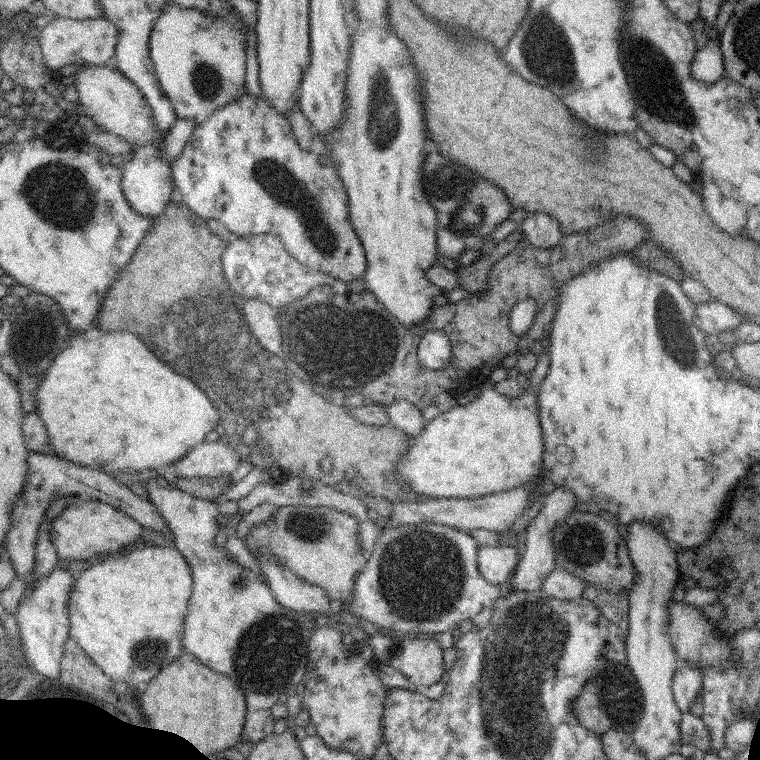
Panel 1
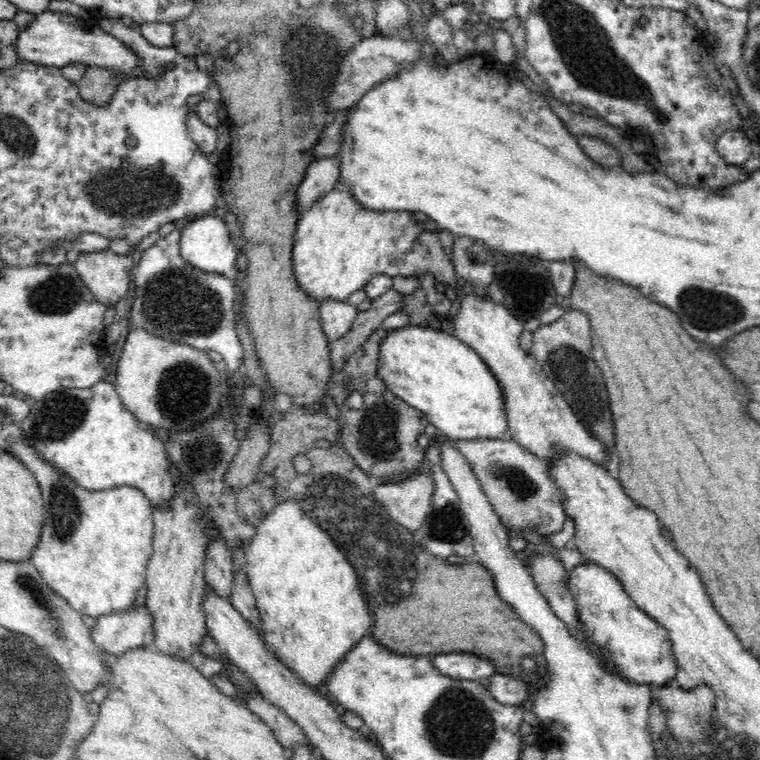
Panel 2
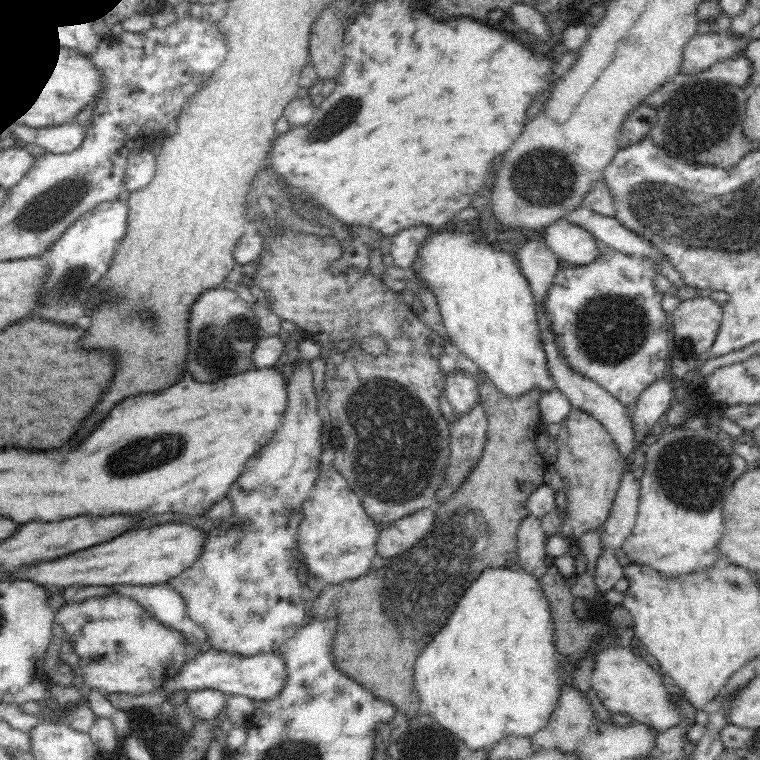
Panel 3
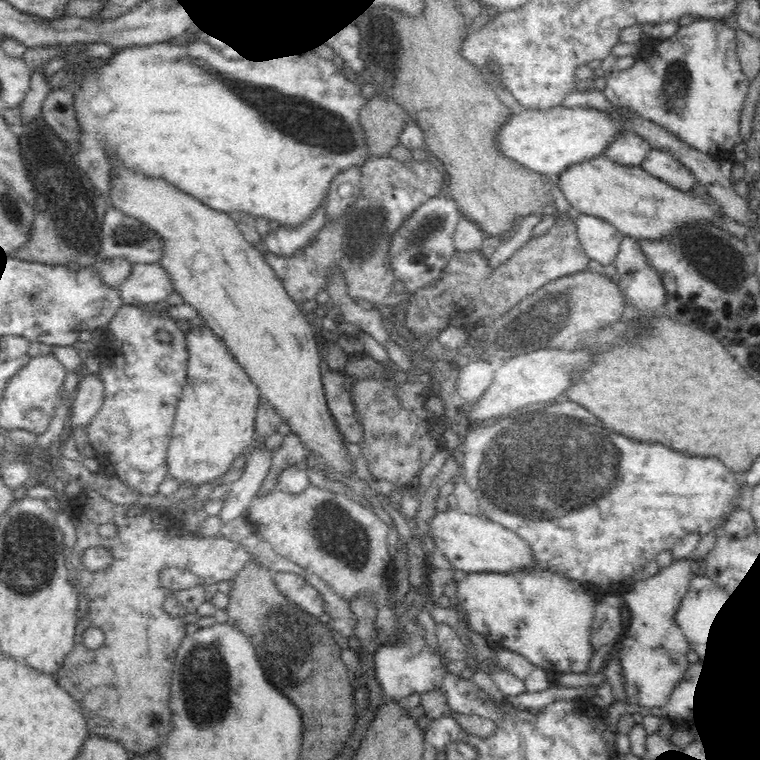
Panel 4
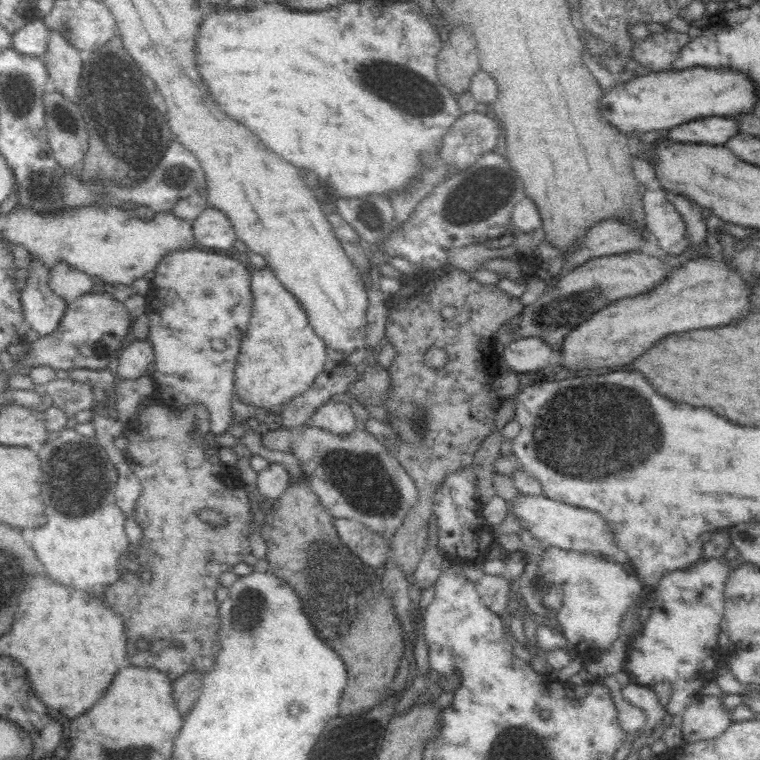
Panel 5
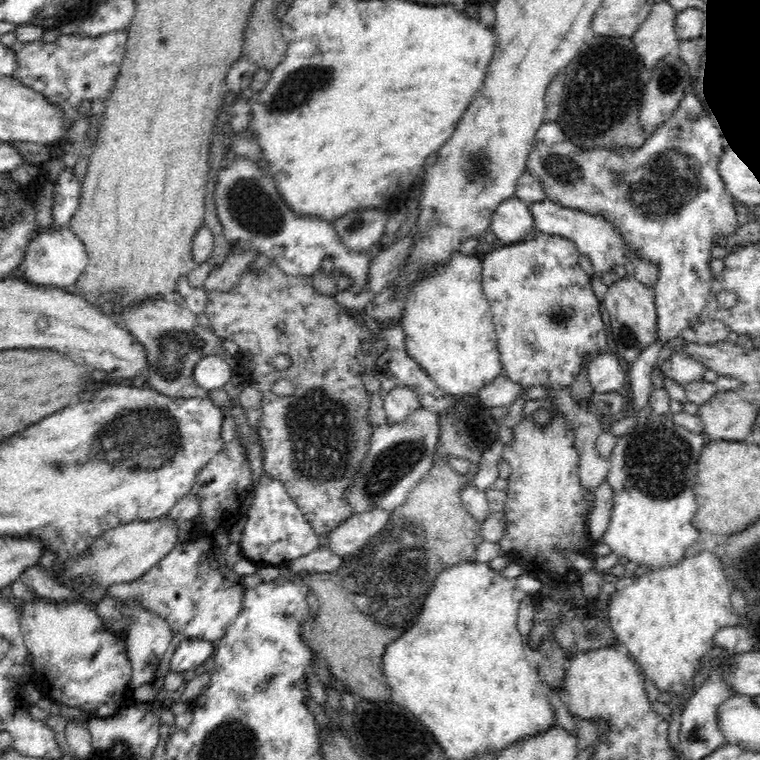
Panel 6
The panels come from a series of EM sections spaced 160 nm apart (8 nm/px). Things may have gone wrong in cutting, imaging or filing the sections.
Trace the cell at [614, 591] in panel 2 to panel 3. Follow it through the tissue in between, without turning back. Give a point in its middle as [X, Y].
[123, 652]

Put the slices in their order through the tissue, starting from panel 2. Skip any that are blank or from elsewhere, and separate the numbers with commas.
2, 1, 3, 6, 5, 4

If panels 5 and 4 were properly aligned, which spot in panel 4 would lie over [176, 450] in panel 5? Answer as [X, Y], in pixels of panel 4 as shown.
[126, 504]

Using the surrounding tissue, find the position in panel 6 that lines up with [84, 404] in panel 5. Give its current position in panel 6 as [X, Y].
[647, 403]

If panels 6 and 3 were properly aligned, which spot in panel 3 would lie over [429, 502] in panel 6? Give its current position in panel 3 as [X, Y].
[486, 517]

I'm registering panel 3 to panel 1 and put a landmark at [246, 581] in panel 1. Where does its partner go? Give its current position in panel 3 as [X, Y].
[634, 498]

